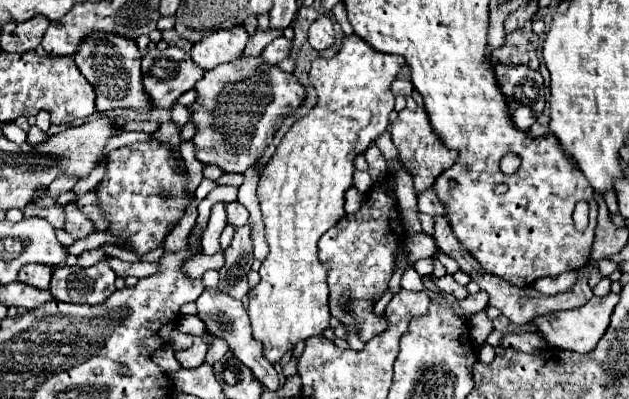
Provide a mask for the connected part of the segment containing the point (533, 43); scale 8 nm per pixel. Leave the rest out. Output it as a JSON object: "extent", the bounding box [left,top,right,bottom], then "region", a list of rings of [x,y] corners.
{"extent":[493,22,539,68],"region":[[[531,22],[505,38],[505,44],[493,50],[493,58],[501,64],[525,64],[539,68],[539,36],[531,30]]]}

